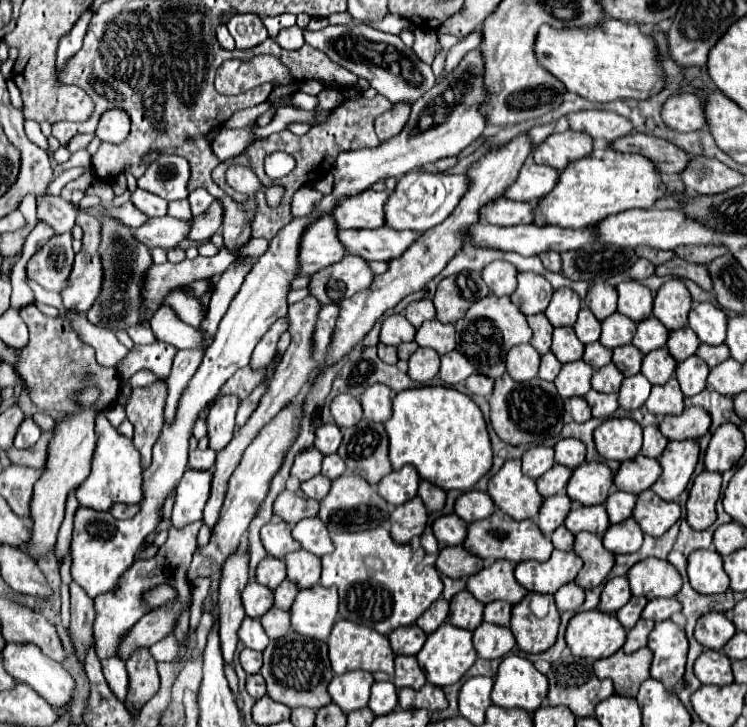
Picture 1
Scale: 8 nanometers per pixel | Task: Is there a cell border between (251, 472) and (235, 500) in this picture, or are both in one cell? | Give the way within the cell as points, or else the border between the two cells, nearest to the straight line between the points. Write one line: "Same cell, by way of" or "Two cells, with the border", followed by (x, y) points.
Same cell, by way of (244, 488)

